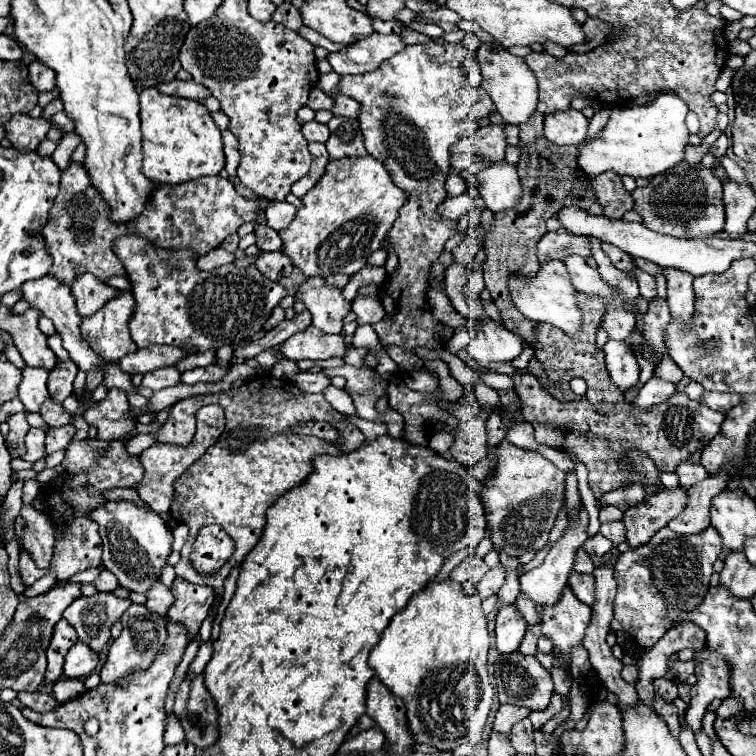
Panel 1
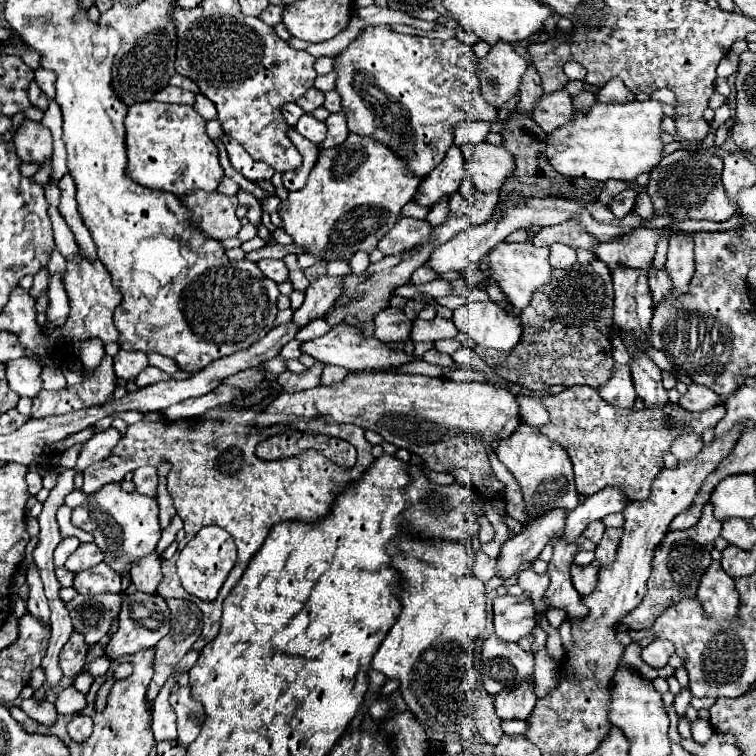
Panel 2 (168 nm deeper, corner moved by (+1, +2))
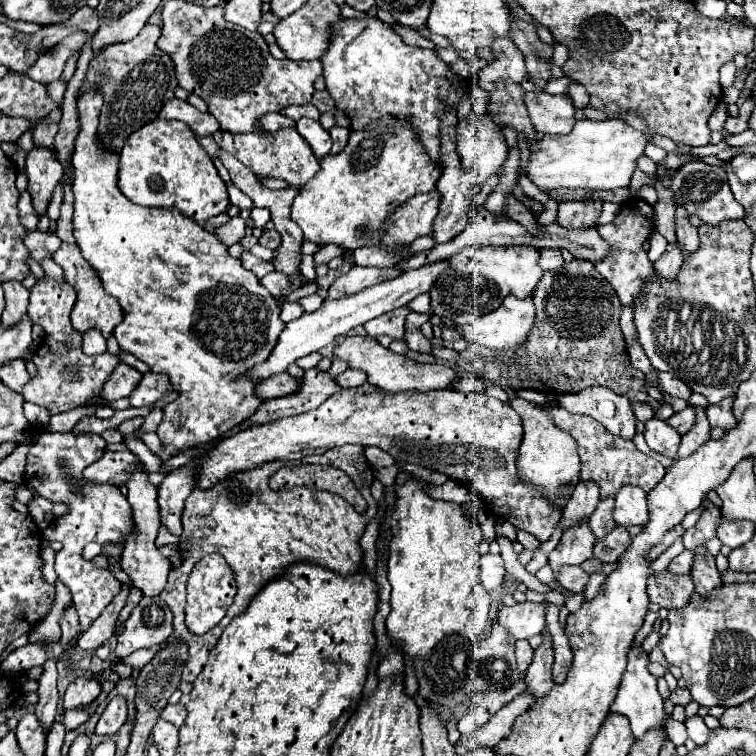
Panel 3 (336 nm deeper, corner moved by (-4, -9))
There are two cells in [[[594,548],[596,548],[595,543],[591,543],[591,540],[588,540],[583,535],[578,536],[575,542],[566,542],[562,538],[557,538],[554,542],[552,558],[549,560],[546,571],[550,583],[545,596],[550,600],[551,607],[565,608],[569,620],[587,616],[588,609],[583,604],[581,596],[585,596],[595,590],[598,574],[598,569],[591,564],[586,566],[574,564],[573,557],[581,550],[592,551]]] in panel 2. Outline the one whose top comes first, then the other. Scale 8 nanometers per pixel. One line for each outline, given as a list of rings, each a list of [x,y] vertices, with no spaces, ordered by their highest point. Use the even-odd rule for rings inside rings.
[[[583,535],[578,536],[575,542],[566,542],[562,538],[554,542],[552,558],[546,571],[550,583],[545,596],[550,600],[551,607],[565,608],[569,620],[583,618],[588,613],[581,595],[572,584],[570,567],[573,565],[573,557],[581,550],[592,551],[594,548],[595,543]]]
[[[574,564],[570,567],[570,575],[573,587],[581,596],[585,596],[595,590],[597,584],[598,569],[589,564],[586,566],[578,566]]]

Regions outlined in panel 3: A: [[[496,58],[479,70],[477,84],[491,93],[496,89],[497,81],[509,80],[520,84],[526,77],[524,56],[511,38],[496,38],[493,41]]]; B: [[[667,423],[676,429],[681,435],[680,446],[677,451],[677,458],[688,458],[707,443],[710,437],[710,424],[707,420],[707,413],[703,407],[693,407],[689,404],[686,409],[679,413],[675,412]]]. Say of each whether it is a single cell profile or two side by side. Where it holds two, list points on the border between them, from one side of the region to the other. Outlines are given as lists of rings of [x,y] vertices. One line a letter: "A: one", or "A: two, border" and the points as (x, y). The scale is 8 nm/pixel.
A: one
B: two, border (695, 408), (695, 421), (681, 436)

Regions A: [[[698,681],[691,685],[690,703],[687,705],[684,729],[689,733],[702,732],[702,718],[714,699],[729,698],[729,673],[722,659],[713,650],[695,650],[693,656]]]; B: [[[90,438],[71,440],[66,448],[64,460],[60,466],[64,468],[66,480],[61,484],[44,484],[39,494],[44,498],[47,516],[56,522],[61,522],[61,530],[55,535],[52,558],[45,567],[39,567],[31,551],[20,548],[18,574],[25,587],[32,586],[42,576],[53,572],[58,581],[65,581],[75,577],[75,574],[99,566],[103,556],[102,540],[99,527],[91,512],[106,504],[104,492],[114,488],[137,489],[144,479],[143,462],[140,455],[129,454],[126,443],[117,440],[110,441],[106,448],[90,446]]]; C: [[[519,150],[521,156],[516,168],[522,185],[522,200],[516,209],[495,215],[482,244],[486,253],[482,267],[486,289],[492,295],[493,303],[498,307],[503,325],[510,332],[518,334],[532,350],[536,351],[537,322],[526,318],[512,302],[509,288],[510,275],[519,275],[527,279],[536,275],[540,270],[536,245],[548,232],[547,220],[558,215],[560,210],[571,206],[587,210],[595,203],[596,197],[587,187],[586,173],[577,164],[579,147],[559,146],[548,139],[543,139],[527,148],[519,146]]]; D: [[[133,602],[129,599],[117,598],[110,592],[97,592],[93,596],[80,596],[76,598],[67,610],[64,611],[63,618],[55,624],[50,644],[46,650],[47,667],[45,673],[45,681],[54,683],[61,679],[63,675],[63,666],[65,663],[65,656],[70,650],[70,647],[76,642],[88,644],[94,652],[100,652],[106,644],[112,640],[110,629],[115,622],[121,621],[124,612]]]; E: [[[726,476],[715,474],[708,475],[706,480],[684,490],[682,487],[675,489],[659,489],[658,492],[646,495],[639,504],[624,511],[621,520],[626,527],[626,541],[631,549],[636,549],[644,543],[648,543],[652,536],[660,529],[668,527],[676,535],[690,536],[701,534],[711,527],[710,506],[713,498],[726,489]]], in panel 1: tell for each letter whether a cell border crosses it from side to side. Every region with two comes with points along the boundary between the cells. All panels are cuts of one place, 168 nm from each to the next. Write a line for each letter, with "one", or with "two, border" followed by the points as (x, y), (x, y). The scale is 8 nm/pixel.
A: one
B: one
C: one
D: two, border (63, 618), (76, 630), (79, 641)
E: two, border (687, 490), (684, 507), (667, 526)

